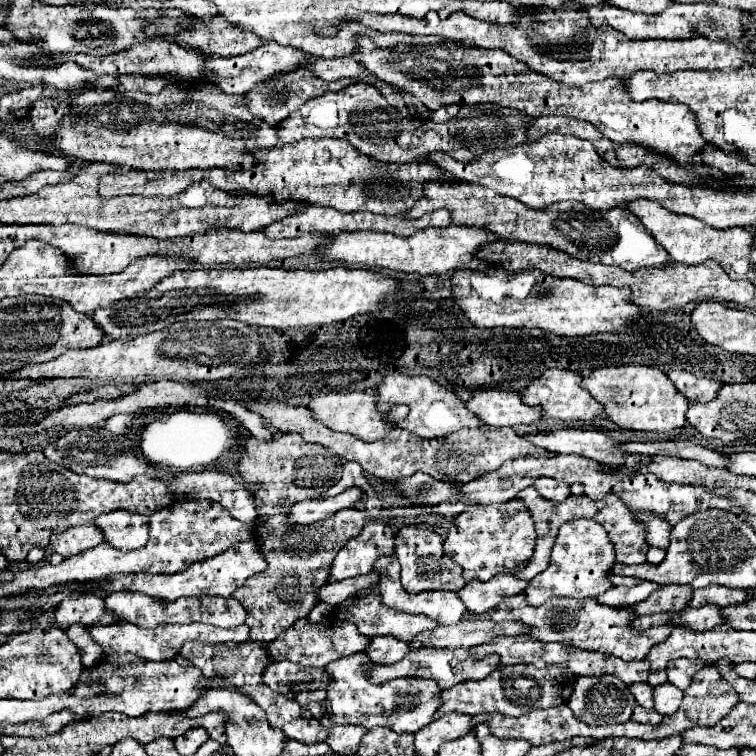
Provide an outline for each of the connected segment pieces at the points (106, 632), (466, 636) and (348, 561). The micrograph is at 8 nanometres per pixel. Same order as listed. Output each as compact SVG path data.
M120 622L120 624L110 624L110 626L90 626L88 632L92 634L92 640L102 648L104 654L126 654L132 652L144 660L168 660L174 658L180 652L180 646L188 640L198 640L198 642L246 642L248 640L248 626L236 626L236 628L218 628L212 624L164 624L156 628L140 628L130 622Z
M462 620L450 626L436 626L434 630L424 630L420 638L410 642L410 650L418 648L472 648L484 642L490 642L498 636L516 636L524 634L530 628L522 622L490 622L490 620Z
M372 520L364 526L360 536L352 538L334 558L330 568L330 580L344 580L360 574L368 574L380 554L394 550L394 534L390 526L380 520Z

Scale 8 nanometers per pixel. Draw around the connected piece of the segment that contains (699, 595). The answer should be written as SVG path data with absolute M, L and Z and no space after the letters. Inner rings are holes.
M708 586L704 590L694 590L692 598L688 600L690 608L698 608L704 604L714 604L714 606L730 606L730 604L740 604L742 600L748 600L750 596L744 590L730 590L724 586Z

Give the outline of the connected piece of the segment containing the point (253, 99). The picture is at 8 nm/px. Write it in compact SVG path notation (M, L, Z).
M300 68L292 74L284 74L284 78L272 78L272 82L260 82L260 86L254 86L252 90L248 90L244 94L244 98L246 98L252 114L264 118L264 122L270 124L270 126L278 126L284 118L290 116L290 112L298 110L306 100L322 96L326 92L344 90L346 84L348 84L348 78L342 78L342 80L336 80L336 82L326 82L326 80L314 76L310 70Z

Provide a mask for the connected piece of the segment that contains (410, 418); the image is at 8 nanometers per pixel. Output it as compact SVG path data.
M388 374L384 384L376 386L376 408L380 410L382 416L386 416L390 412L390 408L398 406L398 404L408 406L410 412L404 420L396 422L396 426L404 428L408 432L414 432L420 438L438 438L438 436L446 436L450 432L456 432L456 430L462 430L462 428L482 426L482 422L476 418L476 414L472 414L454 392L446 390L444 386L440 386L438 382L434 382L428 376Z

